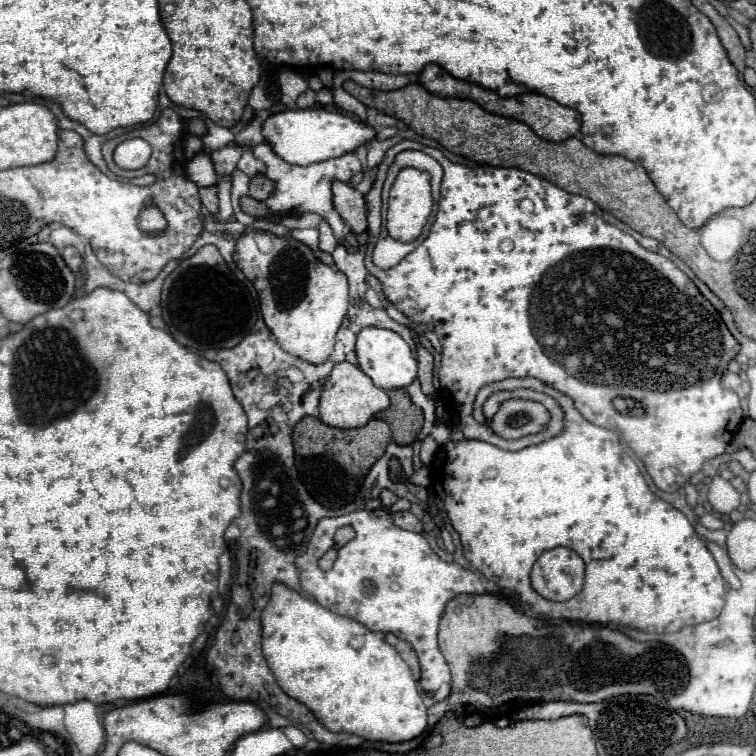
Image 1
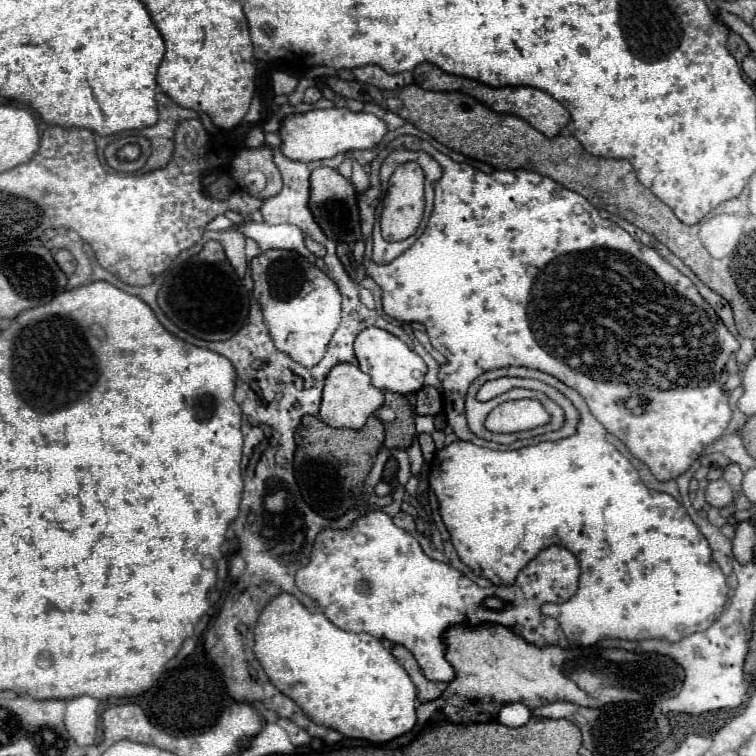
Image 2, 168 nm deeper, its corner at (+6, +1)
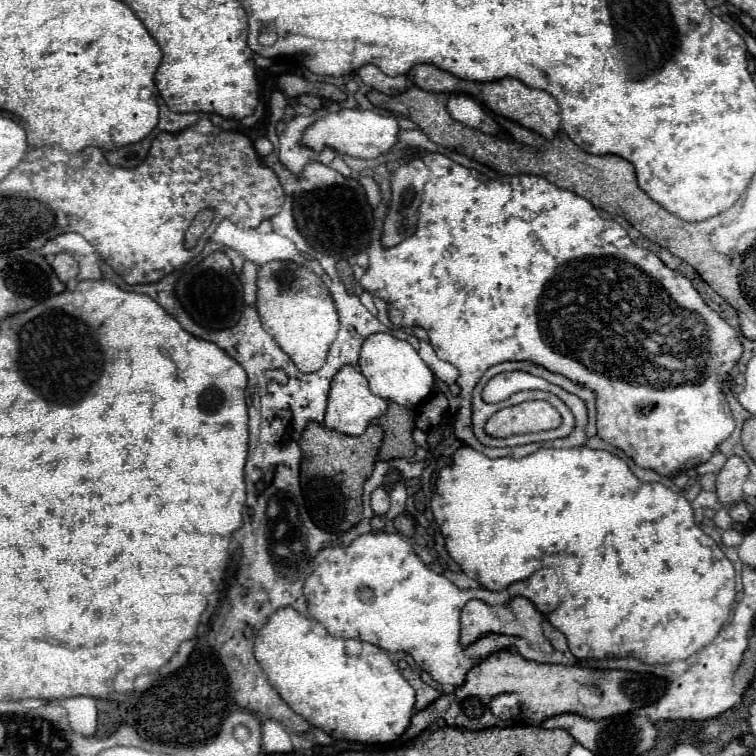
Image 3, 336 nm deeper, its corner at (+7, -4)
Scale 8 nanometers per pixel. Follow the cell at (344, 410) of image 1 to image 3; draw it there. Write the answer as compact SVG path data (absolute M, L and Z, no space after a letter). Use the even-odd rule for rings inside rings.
M344 366L344 368L338 370L338 374L334 376L334 380L330 384L324 426L330 428L330 430L336 430L336 432L358 436L366 430L370 420L384 414L386 408L388 408L388 400L384 400L382 396L376 396L376 394L370 392L368 380L362 376L362 372L354 366Z

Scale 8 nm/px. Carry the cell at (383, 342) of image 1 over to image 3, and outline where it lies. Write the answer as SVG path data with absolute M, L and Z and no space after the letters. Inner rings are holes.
M374 332L368 336L360 348L360 360L358 366L362 374L366 376L370 390L382 398L394 400L400 406L406 408L416 408L430 392L432 392L432 382L434 374L430 368L420 360L418 352L404 340L398 340L390 336L388 332Z

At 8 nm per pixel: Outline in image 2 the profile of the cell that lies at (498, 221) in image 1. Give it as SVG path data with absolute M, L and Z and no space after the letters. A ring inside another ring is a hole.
M401 135L395 141L391 141L387 147L383 147L379 151L379 155L373 159L371 163L371 189L365 191L363 195L359 195L359 211L361 211L361 229L363 229L363 241L367 245L365 249L365 269L367 275L379 285L383 291L383 311L403 323L423 323L427 329L427 335L431 339L431 345L447 357L447 365L441 367L441 383L443 383L443 409L447 415L447 421L451 425L451 429L455 431L455 435L463 441L471 441L475 445L481 447L489 447L489 449L519 449L525 445L525 441L517 441L509 447L503 447L499 443L487 443L485 439L479 439L477 435L473 435L467 427L467 419L465 419L465 395L467 389L471 385L473 379L477 379L481 373L489 371L489 369L497 369L497 367L507 367L507 365L525 365L531 369L539 369L545 371L549 375L557 375L557 379L561 379L563 383L569 383L569 387L573 387L575 391L581 391L581 395L585 395L585 401L593 413L593 417L611 433L617 435L627 449L639 459L643 461L651 473L659 479L659 481L669 481L669 479L677 479L681 473L685 473L693 461L703 453L703 449L707 445L711 445L715 439L719 439L729 421L731 421L731 407L727 403L727 395L723 393L721 385L719 385L719 375L725 367L725 363L729 361L731 353L735 353L739 349L739 341L731 335L731 331L723 325L723 321L719 319L719 315L713 311L713 307L699 295L697 287L691 283L689 277L685 277L683 273L679 273L669 261L665 261L659 253L655 253L655 249L637 243L625 229L621 229L615 221L611 219L603 219L599 215L599 211L579 193L557 185L557 193L555 193L555 181L549 177L543 177L535 171L525 171L525 169L517 169L517 171L493 171L493 173L483 173L475 167L471 167L469 163L457 163L451 157L443 155L441 151L437 151L433 145L429 145L427 141L417 139L415 135ZM395 149L421 149L425 153L429 153L443 169L443 177L439 181L435 181L433 189L435 189L435 207L433 213L427 221L425 231L421 233L421 237L399 257L395 257L393 261L379 265L371 259L371 231L373 231L373 221L375 221L375 207L377 207L377 197L381 197L381 183L379 183L379 167L383 163L383 159L395 151ZM575 205L581 205L583 211L575 213ZM553 281L553 283L551 283ZM549 285L549 289L547 289ZM545 315L549 317L549 323L545 323ZM533 321L533 327L531 327ZM549 325L549 333L545 331ZM641 383L641 385L635 385Z

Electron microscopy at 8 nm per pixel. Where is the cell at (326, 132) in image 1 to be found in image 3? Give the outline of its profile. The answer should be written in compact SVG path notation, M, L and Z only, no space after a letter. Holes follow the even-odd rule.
M344 108L314 120L308 126L308 132L304 132L304 144L308 144L308 148L312 148L314 152L332 148L340 154L356 158L376 158L386 153L386 150L390 150L390 146L396 142L396 136L398 136L398 124L392 116L380 116L372 110Z

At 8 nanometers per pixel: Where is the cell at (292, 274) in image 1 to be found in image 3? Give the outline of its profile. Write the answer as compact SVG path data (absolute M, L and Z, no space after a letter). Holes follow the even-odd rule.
M272 260L260 266L256 282L256 308L264 330L278 342L300 372L320 370L338 332L338 312L320 276L304 264L296 264L292 260Z

